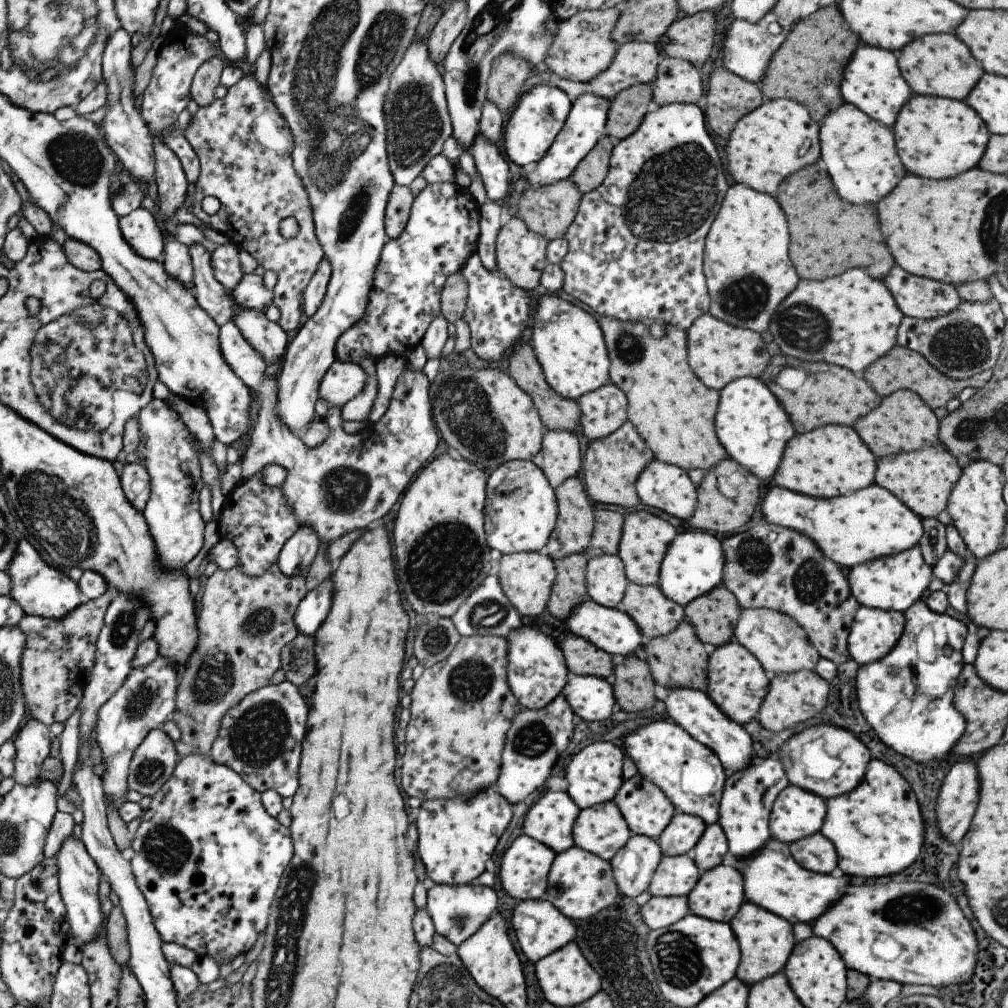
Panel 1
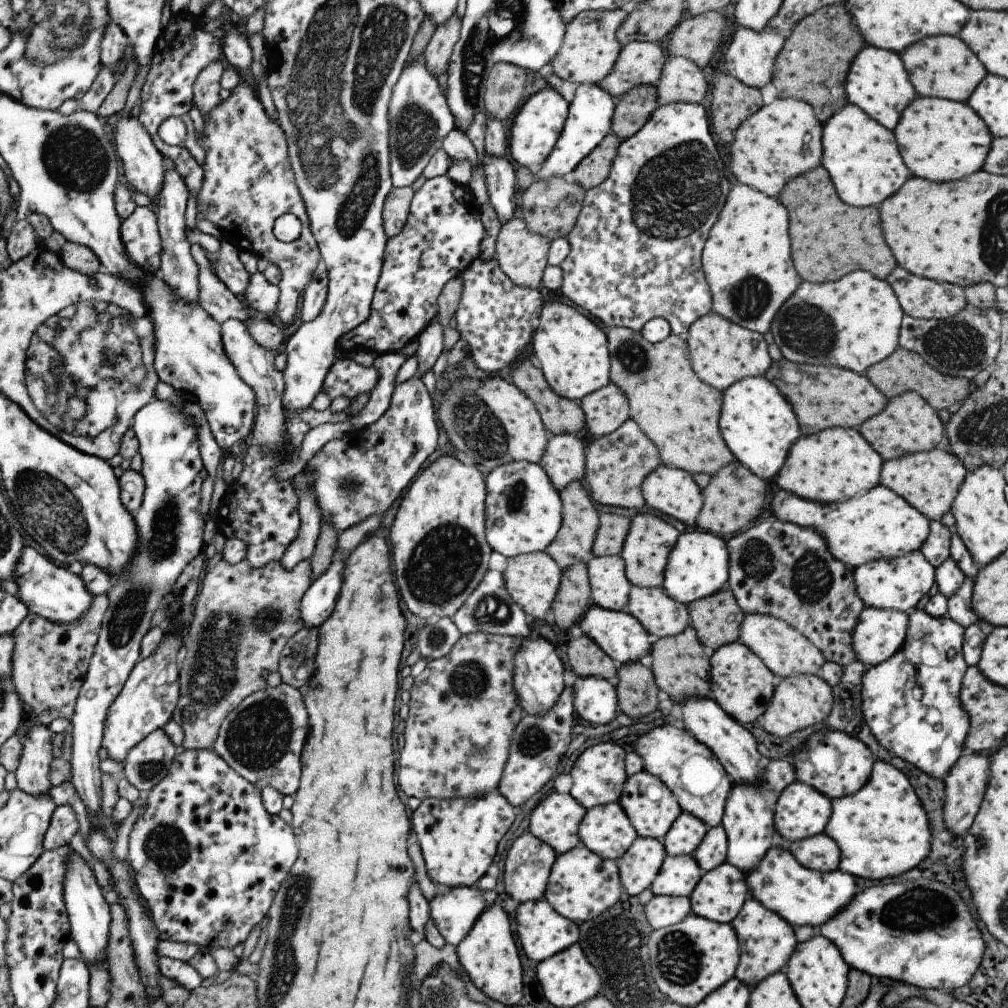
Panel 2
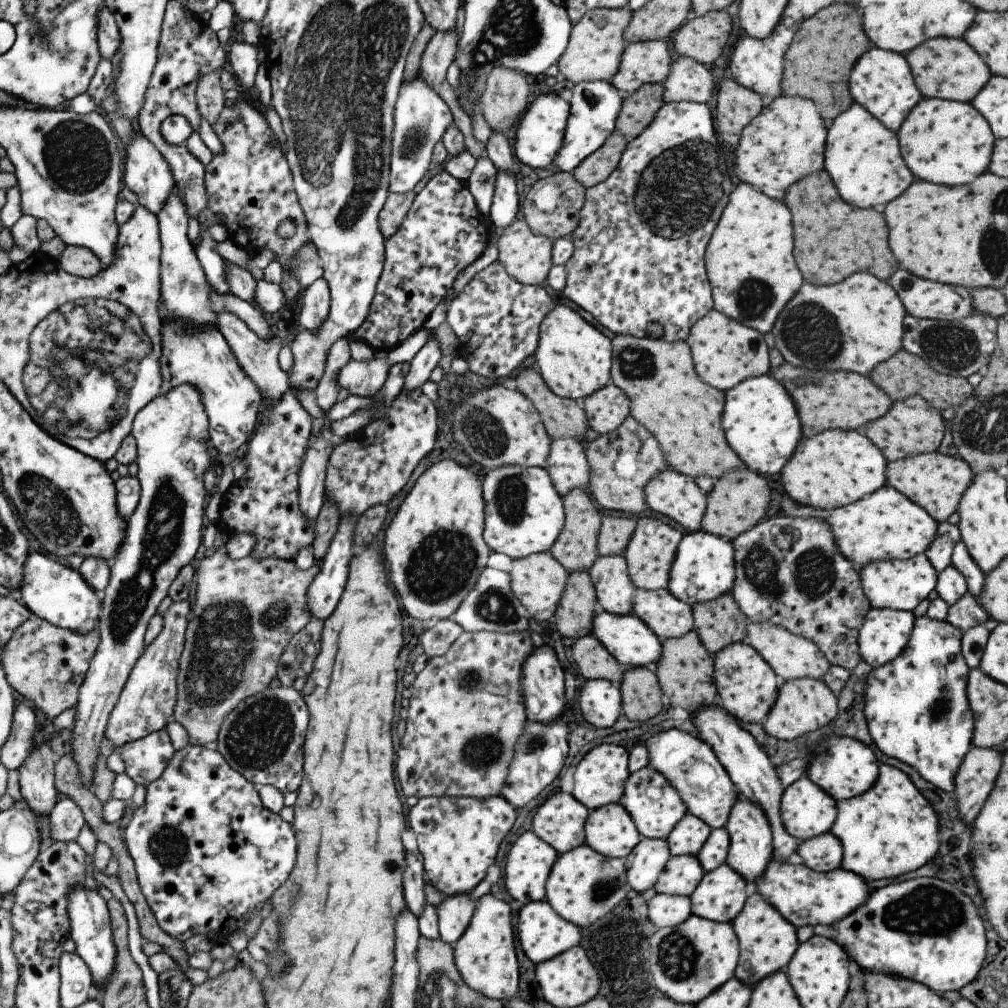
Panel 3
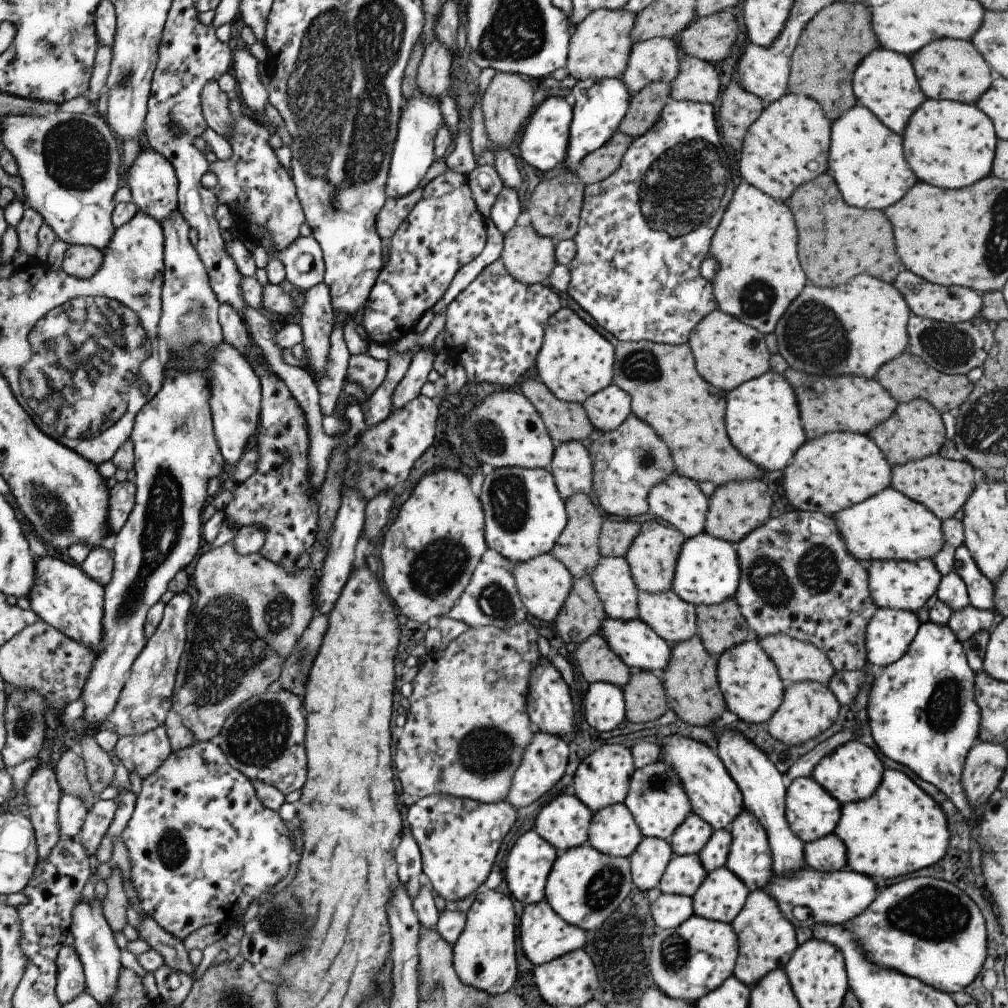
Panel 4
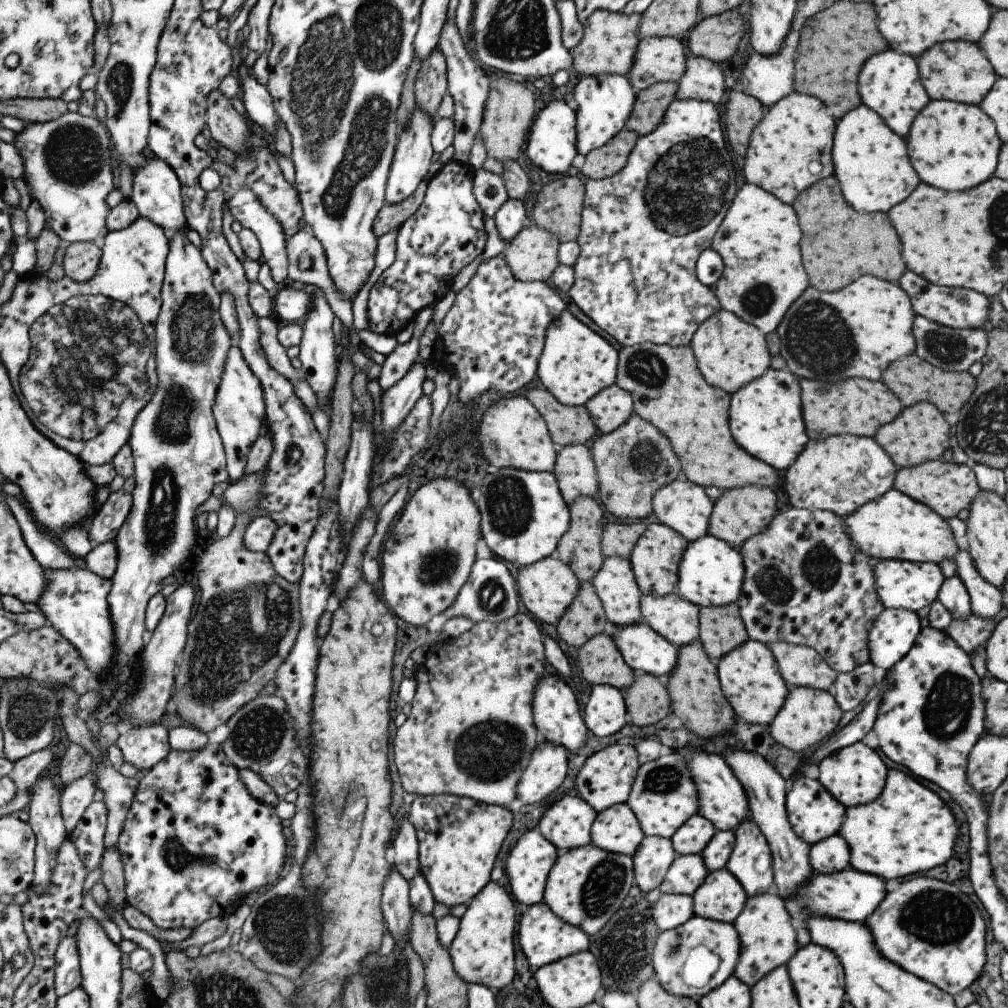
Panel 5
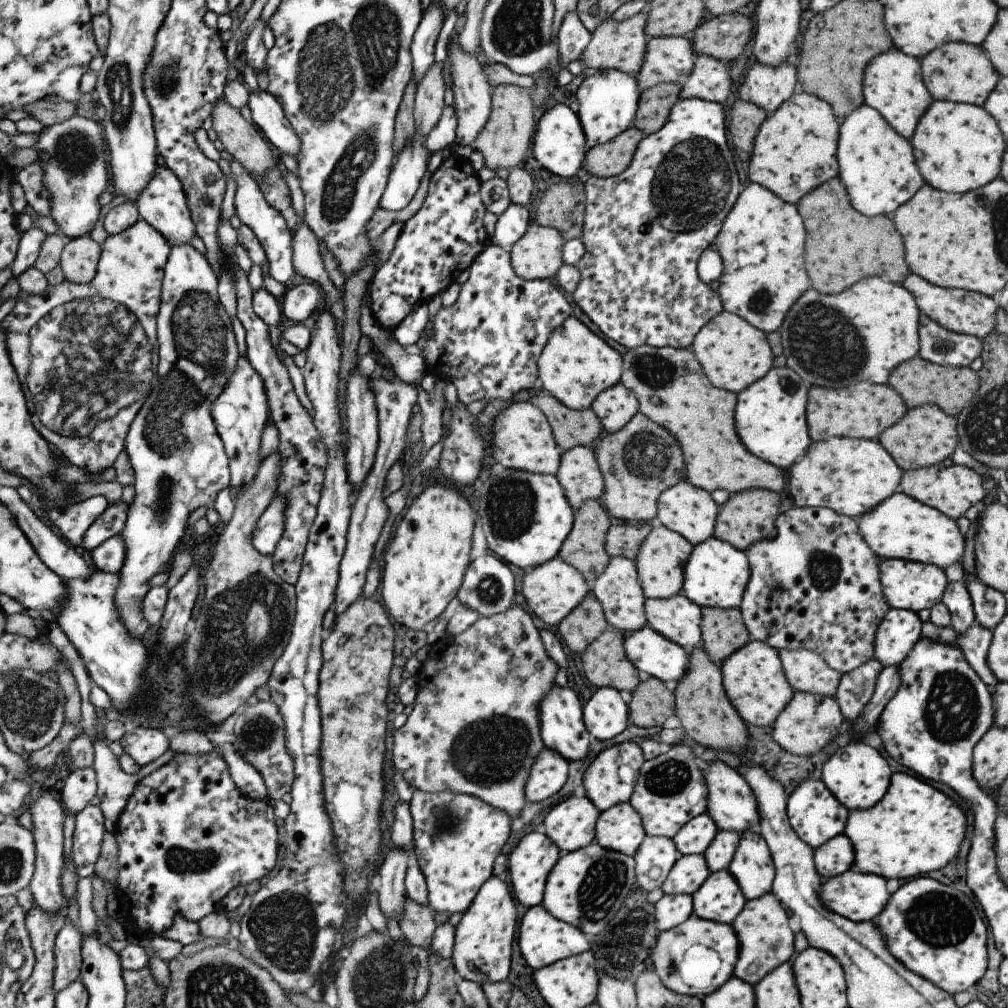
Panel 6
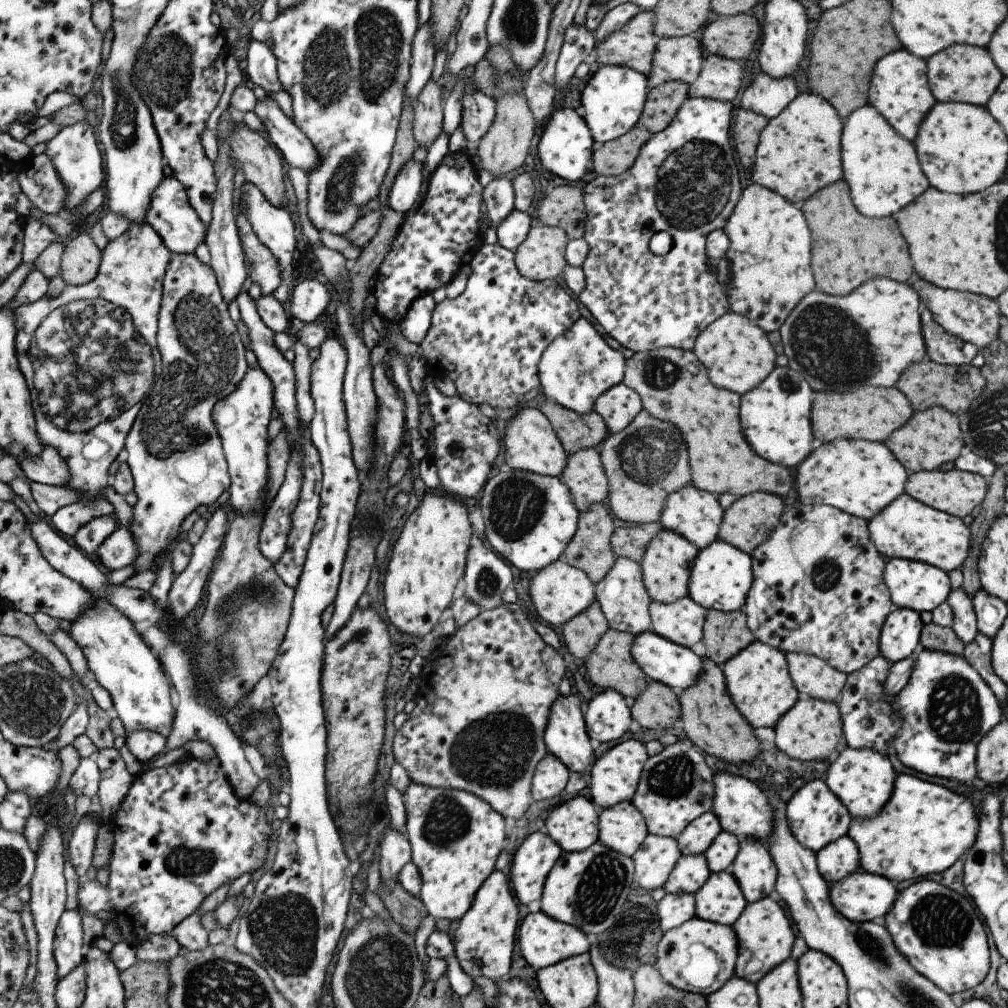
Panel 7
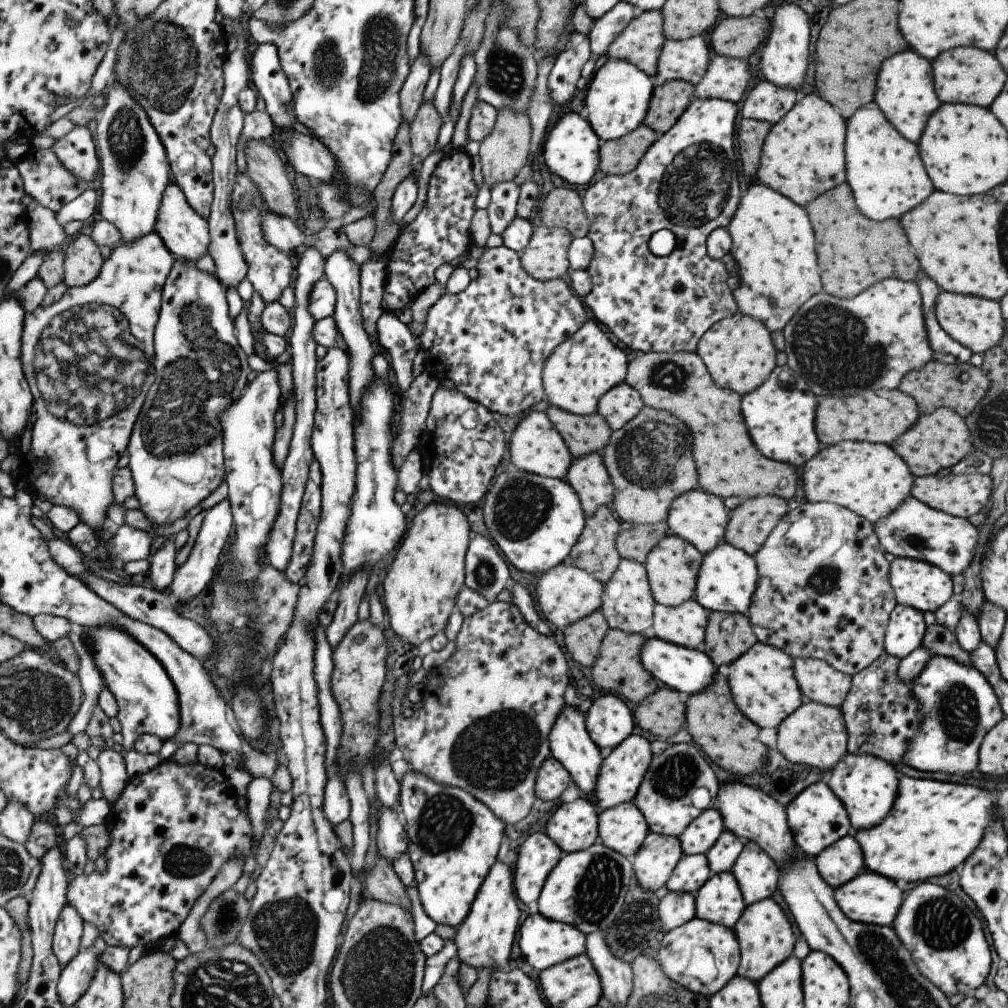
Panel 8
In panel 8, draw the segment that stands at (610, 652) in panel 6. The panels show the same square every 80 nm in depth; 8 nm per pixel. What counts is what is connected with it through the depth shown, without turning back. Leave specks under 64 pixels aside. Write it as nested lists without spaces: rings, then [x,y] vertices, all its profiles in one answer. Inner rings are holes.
[[[608,628],[598,648],[598,655],[590,666],[590,674],[595,686],[613,692],[627,702],[642,701],[651,694],[658,686],[655,680],[642,666],[638,657],[639,649],[648,634],[635,634],[623,632],[619,629]]]

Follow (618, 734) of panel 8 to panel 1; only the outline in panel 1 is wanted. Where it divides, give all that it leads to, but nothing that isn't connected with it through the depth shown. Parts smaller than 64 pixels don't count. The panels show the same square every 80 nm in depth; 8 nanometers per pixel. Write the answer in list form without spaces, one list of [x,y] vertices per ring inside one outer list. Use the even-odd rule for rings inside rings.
[[[575,675],[560,692],[571,710],[585,722],[605,720],[617,709],[612,686],[593,675]]]

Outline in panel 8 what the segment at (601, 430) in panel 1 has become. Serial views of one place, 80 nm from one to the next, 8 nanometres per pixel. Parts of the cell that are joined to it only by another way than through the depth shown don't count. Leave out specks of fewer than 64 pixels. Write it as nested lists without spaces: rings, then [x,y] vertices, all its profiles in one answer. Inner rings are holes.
[[[620,382],[597,399],[596,412],[605,419],[612,431],[616,431],[629,422],[643,406],[639,393],[628,384]]]

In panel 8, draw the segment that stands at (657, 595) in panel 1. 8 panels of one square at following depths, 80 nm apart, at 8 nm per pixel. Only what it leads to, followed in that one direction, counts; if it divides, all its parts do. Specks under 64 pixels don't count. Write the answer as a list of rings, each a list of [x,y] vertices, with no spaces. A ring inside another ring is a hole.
[[[693,599],[684,600],[676,607],[655,603],[649,634],[661,640],[695,649],[705,636],[708,610]]]

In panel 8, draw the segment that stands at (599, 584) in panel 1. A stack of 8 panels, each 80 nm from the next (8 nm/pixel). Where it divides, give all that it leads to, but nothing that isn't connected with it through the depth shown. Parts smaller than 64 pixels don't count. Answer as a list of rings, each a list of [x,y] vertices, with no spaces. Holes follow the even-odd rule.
[[[620,559],[609,580],[602,584],[599,610],[609,628],[627,633],[648,634],[654,604],[644,566],[631,559]]]

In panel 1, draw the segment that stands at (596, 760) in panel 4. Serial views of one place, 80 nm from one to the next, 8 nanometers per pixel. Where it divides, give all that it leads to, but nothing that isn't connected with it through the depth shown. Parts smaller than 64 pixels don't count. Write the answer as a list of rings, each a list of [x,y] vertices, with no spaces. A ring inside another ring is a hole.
[[[597,741],[581,748],[571,757],[564,770],[567,780],[565,792],[575,806],[584,809],[612,800],[623,781],[621,771],[624,755],[623,750],[611,742]]]

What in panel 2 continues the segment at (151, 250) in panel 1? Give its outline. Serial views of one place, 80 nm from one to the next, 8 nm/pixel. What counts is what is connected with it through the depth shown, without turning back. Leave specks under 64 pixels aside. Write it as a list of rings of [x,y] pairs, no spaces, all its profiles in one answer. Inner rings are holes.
[[[150,206],[137,207],[129,218],[122,221],[121,231],[130,259],[148,273],[159,272],[163,239],[158,214]]]

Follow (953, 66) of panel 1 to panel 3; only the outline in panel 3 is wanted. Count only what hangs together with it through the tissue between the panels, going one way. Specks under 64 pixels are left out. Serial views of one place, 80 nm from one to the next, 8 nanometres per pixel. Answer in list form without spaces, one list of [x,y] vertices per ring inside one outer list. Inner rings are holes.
[[[935,37],[920,42],[904,54],[917,90],[923,98],[970,102],[990,80],[990,72],[982,58],[961,38]]]

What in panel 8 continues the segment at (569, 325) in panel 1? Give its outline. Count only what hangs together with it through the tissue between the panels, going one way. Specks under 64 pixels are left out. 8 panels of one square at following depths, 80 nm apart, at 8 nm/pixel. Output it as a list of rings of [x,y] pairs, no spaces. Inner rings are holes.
[[[591,317],[576,333],[560,342],[543,361],[541,382],[546,403],[571,414],[585,416],[596,412],[597,399],[612,386],[624,382],[627,358],[606,337]]]

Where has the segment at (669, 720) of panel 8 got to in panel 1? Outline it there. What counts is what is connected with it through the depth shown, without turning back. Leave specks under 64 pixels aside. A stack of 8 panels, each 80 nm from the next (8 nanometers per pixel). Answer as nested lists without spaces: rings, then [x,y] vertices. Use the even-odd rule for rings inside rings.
[[[635,655],[616,660],[612,670],[615,680],[612,691],[617,709],[625,712],[639,712],[651,708],[656,700],[653,695],[654,680],[647,663]]]

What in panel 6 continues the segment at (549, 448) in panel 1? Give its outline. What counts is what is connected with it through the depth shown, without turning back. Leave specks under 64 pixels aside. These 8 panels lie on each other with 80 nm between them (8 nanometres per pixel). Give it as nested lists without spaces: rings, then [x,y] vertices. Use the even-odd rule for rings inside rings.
[[[586,446],[561,451],[554,475],[573,510],[579,508],[583,501],[597,500],[603,493],[602,476],[594,452]]]

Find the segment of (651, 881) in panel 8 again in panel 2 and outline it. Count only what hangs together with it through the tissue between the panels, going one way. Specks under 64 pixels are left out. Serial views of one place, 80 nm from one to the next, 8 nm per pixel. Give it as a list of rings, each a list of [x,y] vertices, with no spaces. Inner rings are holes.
[[[636,835],[634,841],[615,860],[622,889],[635,897],[650,884],[666,857],[661,841]]]

